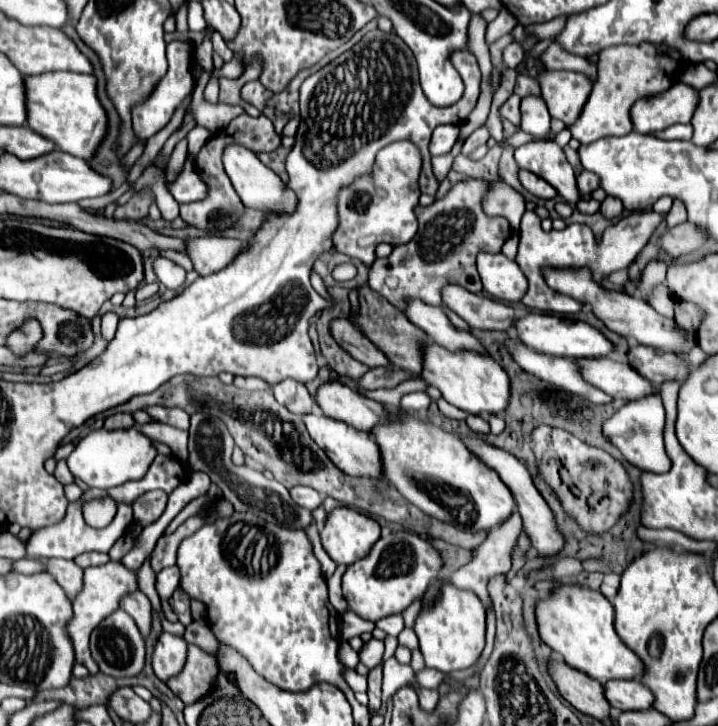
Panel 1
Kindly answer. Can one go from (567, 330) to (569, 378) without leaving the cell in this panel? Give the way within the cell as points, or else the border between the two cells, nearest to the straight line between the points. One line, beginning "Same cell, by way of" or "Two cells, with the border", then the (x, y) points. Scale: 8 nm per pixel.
Two cells, with the border (513, 334), (529, 349), (534, 349), (552, 357), (568, 357), (576, 360)

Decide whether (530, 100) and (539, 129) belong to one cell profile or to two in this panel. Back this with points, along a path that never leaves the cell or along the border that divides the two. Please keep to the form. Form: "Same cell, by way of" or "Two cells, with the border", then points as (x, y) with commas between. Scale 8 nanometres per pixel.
Same cell, by way of (533, 115)

